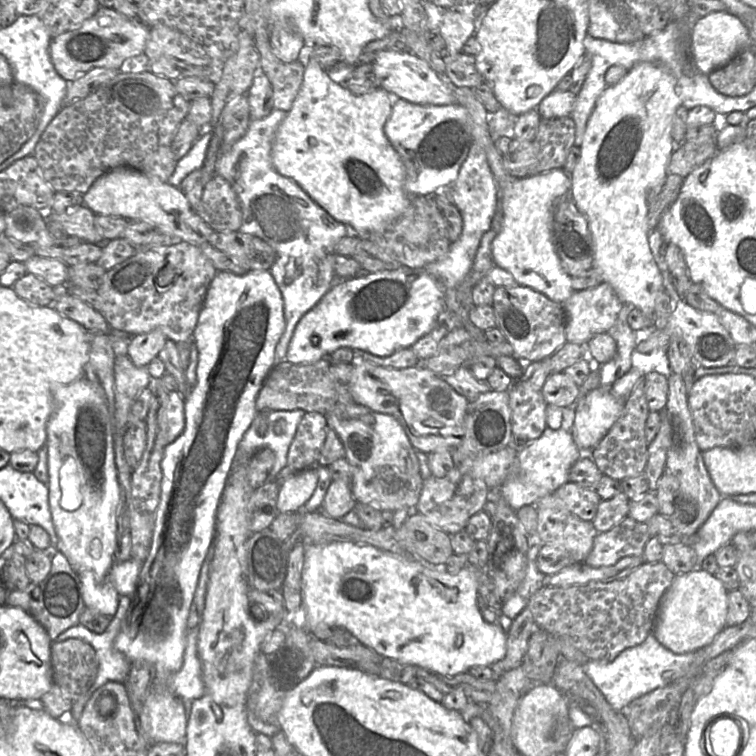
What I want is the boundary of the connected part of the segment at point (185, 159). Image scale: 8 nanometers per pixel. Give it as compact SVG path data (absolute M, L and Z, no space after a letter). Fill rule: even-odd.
M212 129L201 131L200 136L191 149L178 160L176 168L168 179L168 183L180 188L182 181L194 170L200 169L205 161L207 150L212 138Z

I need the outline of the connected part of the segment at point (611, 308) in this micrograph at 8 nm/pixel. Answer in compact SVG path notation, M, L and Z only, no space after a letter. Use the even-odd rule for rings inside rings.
M607 282L584 289L576 290L563 303L565 311L565 336L568 342L586 344L600 333L607 333L614 325L623 303L612 286Z

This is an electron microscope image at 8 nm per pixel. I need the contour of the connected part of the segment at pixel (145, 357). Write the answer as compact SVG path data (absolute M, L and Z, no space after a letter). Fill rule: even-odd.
M160 330L132 336L127 350L127 356L135 366L147 367L158 356L168 338Z

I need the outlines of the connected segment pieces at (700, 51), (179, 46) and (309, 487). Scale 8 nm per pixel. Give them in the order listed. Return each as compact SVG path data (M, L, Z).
M718 11L698 18L690 34L690 57L693 66L708 75L731 61L742 49L750 47L753 42L748 27L729 11Z
M163 24L149 25L144 51L148 59L172 57L195 66L207 66L209 53L184 33Z
M310 467L284 481L277 499L279 513L290 513L302 510L312 496L317 485L316 467Z

